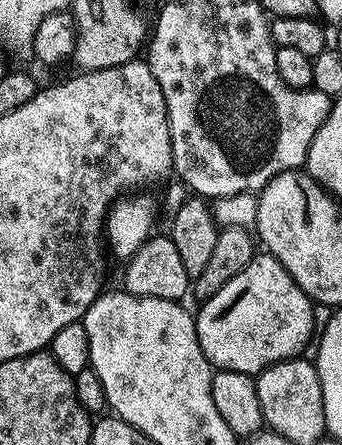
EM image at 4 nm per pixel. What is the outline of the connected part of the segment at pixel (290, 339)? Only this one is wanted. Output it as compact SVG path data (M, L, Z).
M268 253L254 254L253 259L236 277L231 277L219 293L200 304L201 312L196 312L199 345L214 368L222 371L238 371L244 375L258 376L266 367L282 363L285 359L295 359L314 338L312 309L314 300L310 299L300 285L283 269L281 262Z

